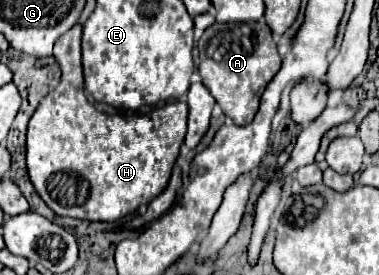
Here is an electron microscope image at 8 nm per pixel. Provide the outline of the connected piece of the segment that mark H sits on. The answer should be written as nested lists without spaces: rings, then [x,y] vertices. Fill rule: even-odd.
[[[76,24],[74,28],[70,28],[70,32],[62,34],[60,40],[54,44],[54,58],[60,64],[62,80],[46,98],[42,98],[34,116],[30,118],[28,138],[26,138],[28,176],[38,196],[46,202],[46,206],[54,214],[90,220],[90,222],[114,222],[132,214],[140,204],[152,202],[166,188],[172,174],[172,166],[184,142],[188,104],[182,100],[176,100],[148,114],[110,116],[110,114],[98,112],[86,100],[86,94],[84,94],[80,38],[82,38],[82,26]],[[78,182],[88,182],[86,194],[80,192]]]

